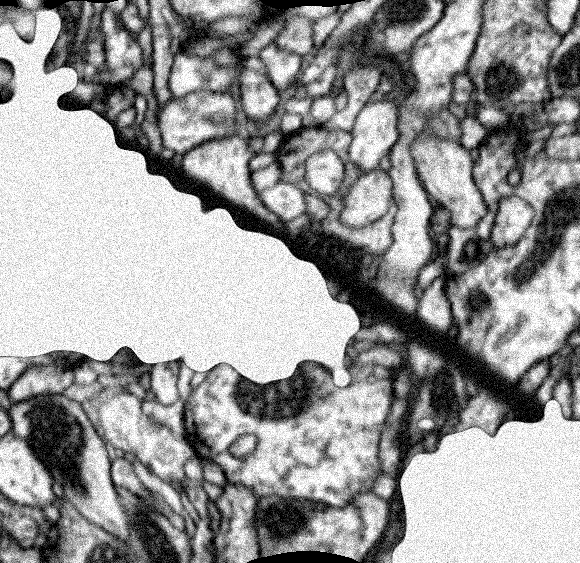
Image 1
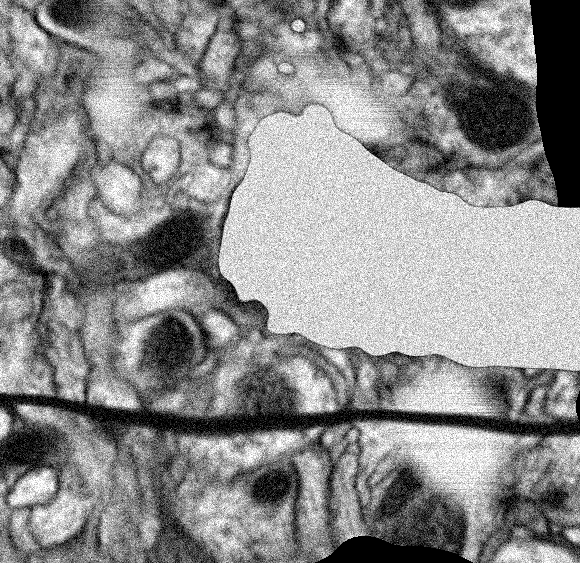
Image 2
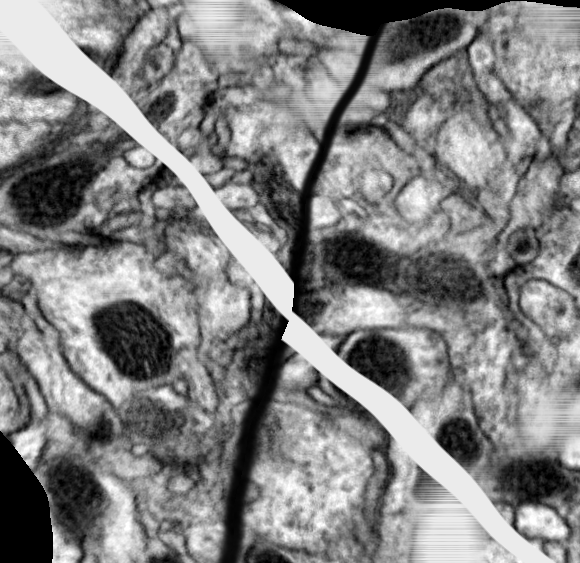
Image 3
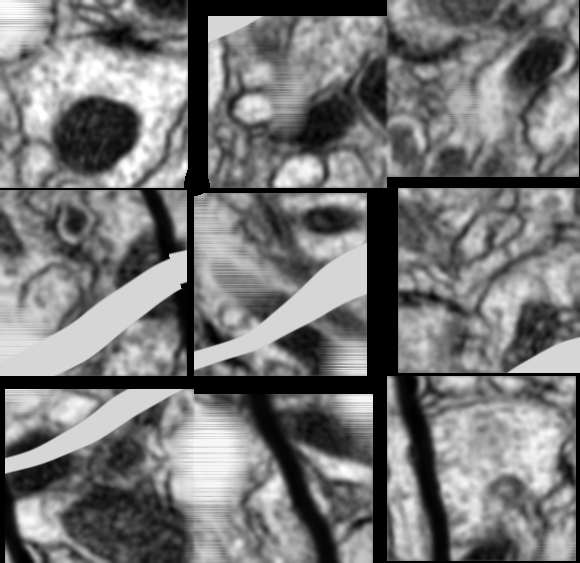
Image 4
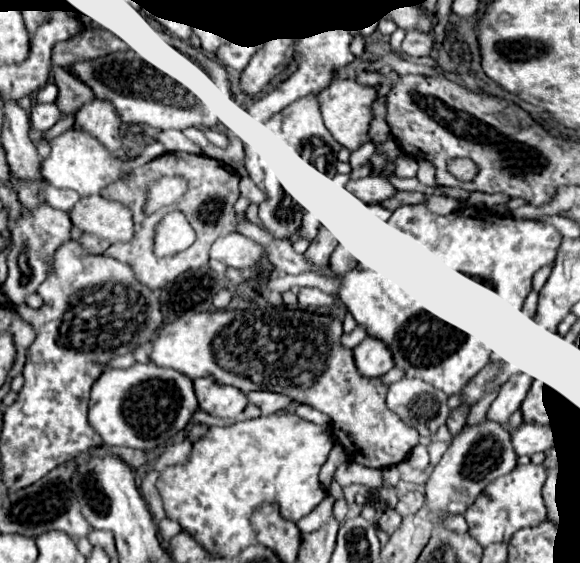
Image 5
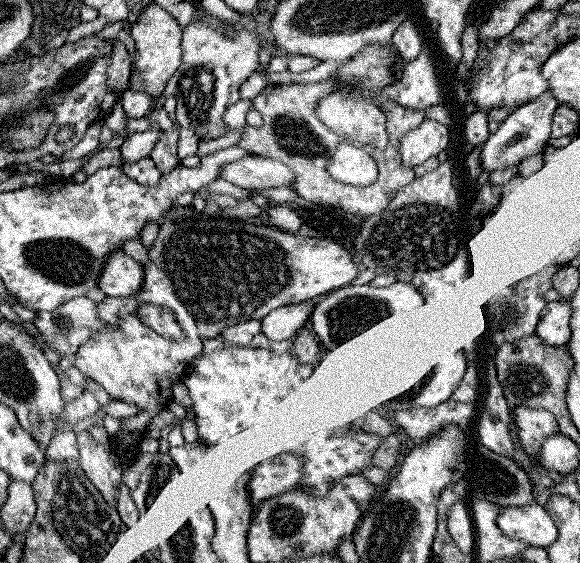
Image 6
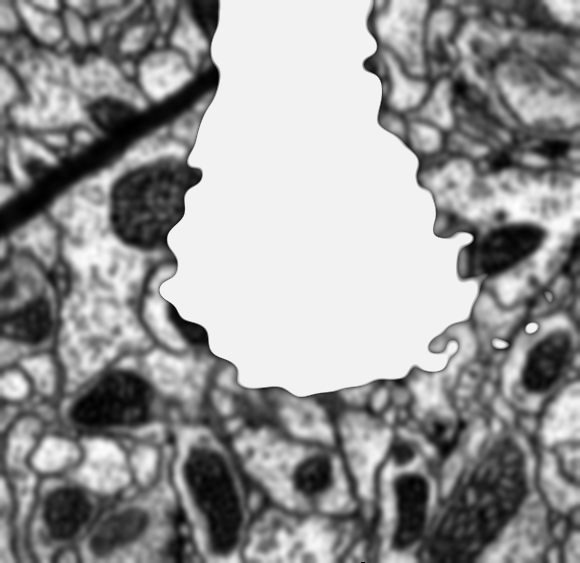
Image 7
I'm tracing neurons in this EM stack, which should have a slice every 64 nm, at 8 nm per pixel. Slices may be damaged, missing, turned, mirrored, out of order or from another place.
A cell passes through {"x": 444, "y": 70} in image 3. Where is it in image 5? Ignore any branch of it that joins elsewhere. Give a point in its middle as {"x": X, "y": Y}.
{"x": 72, "y": 95}

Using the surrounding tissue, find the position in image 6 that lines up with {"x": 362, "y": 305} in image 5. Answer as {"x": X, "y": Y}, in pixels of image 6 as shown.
{"x": 135, "y": 228}

